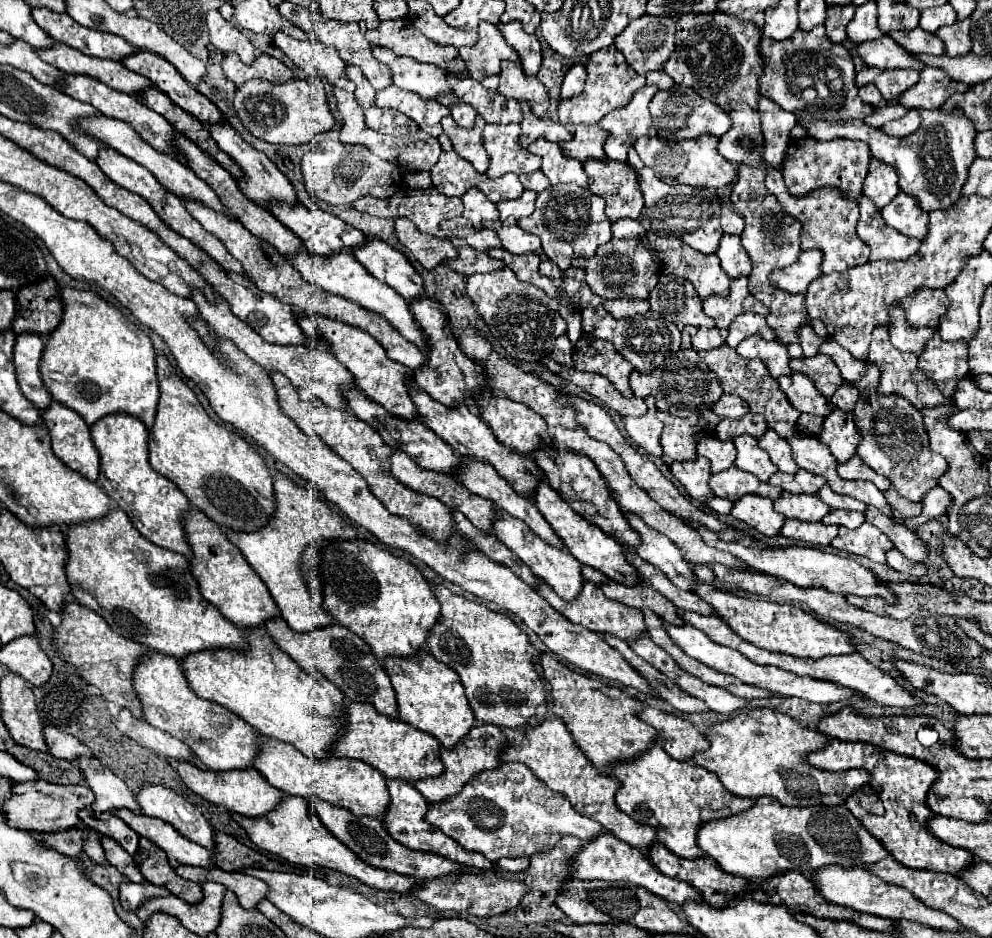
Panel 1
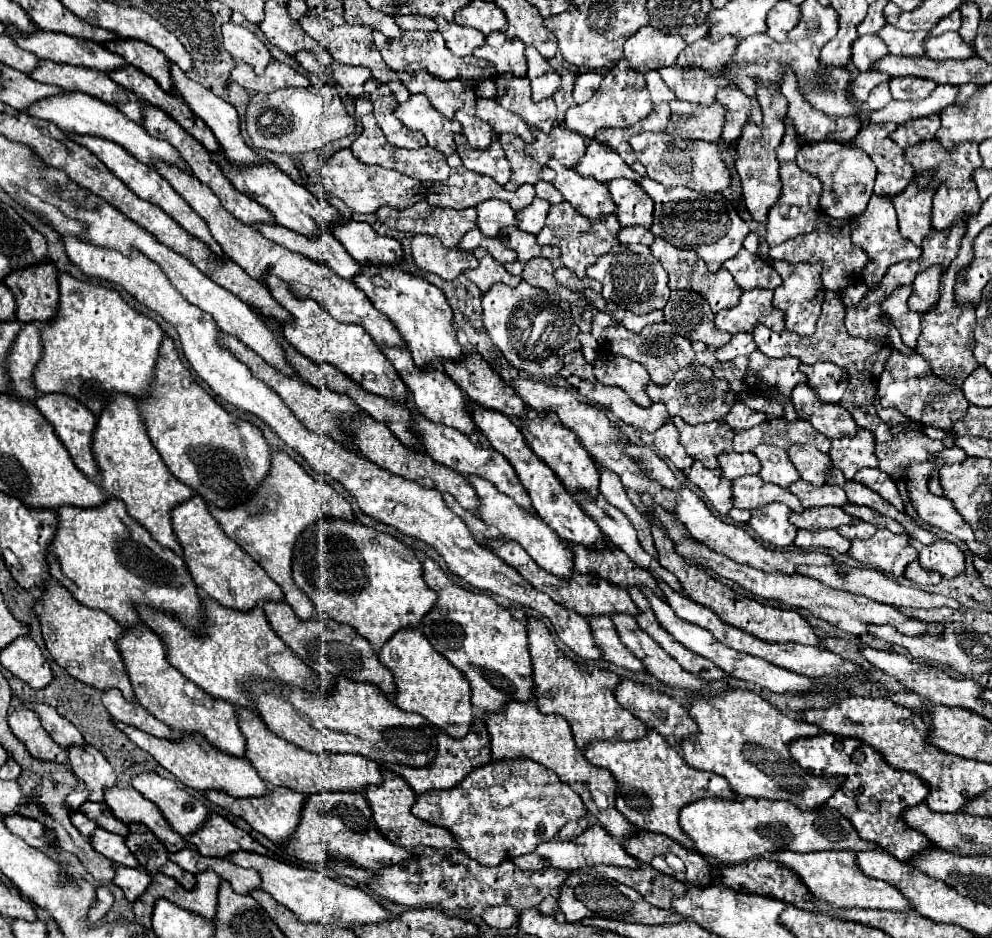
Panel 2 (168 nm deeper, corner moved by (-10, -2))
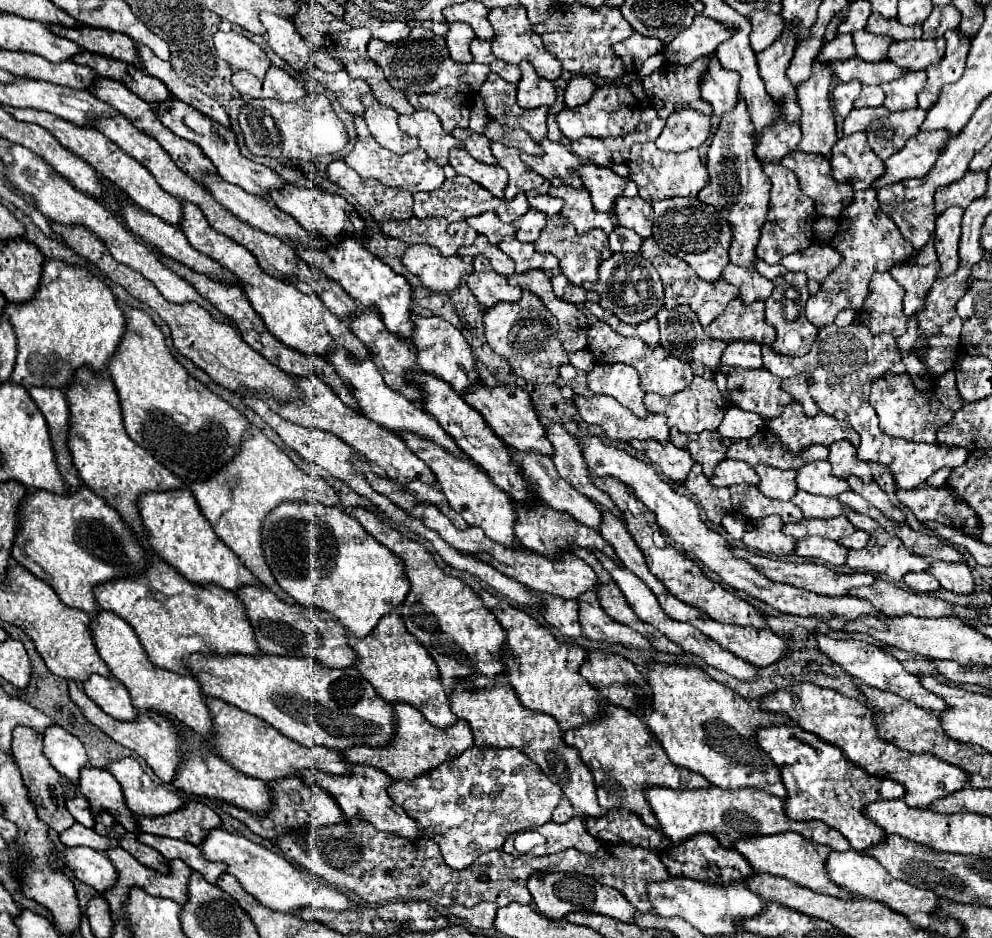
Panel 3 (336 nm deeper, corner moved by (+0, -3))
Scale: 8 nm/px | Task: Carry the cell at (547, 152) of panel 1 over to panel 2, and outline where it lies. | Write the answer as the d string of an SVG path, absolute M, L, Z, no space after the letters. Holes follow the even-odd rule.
M551 159L549 163L551 169L555 169L557 177L553 181L555 189L561 191L561 195L587 219L599 219L605 215L615 213L615 203L609 195L607 185L595 181L595 179L585 179L577 175L575 171L563 167L557 159Z

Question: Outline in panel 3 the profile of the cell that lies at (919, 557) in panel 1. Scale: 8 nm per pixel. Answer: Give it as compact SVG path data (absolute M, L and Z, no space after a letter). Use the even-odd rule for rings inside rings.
M931 560L929 564L931 566L927 572L939 580L941 588L959 594L973 592L973 578L967 564L951 564L951 562L935 562L935 560Z

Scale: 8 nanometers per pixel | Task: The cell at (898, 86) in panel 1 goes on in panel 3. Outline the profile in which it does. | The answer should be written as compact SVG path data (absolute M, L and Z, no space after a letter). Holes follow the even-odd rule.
M923 70L905 74L893 82L881 84L881 90L885 92L885 106L891 112L901 112L909 108L917 108L917 94L925 86L927 74Z

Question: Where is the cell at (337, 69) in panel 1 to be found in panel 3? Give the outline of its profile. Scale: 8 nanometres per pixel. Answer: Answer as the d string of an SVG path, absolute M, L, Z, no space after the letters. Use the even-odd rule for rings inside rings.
M339 70L335 74L331 74L331 84L325 84L325 88L329 88L337 100L341 102L341 106L345 110L349 110L351 114L363 114L363 104L357 100L361 94L369 92L369 84L365 84L365 80L361 78L351 78L345 70Z

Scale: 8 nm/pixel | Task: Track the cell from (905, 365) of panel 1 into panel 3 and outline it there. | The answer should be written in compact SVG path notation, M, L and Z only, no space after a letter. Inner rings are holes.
M909 372L887 374L877 378L871 388L869 404L875 408L879 416L879 426L885 434L905 438L911 442L929 442L929 444L937 442L935 440L937 428L945 426L955 414L951 408L945 408L941 402L937 402L933 386L929 390L917 390Z

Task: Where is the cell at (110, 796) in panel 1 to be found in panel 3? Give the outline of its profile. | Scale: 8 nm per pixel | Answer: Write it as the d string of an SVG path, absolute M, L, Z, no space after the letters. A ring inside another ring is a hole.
M61 726L47 728L43 734L43 752L53 768L63 774L73 786L79 784L81 768L89 766L83 744Z

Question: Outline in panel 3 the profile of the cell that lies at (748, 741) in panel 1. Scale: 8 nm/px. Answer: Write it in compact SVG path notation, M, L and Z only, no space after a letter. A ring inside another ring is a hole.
M649 664L647 670L653 706L645 710L645 720L675 766L705 776L717 788L757 788L787 800L779 768L757 744L759 728L789 724L787 716L761 708L753 710L743 696L733 692L729 686L715 682L697 666Z

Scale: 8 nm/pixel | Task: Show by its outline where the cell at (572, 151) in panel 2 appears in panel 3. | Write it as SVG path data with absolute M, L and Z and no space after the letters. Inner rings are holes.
M545 138L539 144L543 148L541 156L521 154L521 160L529 168L533 168L537 174L545 176L553 186L569 184L569 186L581 188L583 182L579 178L579 174L575 174L581 160L577 156L573 156L573 152L563 142L553 142L549 138Z

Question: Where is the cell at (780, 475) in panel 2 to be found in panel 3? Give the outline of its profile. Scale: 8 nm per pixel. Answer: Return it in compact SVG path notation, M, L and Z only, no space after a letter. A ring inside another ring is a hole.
M757 464L755 472L759 474L759 484L757 488L767 496L767 498L775 498L775 500L791 500L797 484L795 484L795 470L781 470L781 468L773 468L773 466L763 466Z

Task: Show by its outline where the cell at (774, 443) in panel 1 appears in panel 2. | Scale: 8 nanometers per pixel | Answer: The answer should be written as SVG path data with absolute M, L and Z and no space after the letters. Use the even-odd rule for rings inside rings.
M793 445L789 449L789 459L797 467L801 479L813 485L825 485L827 471L831 471L833 467L827 453L821 453L819 449L809 445Z

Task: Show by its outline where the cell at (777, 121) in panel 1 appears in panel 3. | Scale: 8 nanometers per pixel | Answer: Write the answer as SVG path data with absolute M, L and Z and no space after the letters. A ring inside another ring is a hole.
M765 164L763 170L771 180L771 200L769 200L767 226L761 228L761 238L757 244L757 258L765 260L767 264L777 264L783 256L803 250L811 244L817 212L815 212L813 200L809 200L809 196L801 194L797 176L793 172L789 172L789 168L781 166L781 164Z

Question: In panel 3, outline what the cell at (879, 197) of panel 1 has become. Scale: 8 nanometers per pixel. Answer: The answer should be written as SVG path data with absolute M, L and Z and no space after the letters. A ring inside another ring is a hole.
M865 132L837 140L831 152L831 166L833 178L841 182L851 180L853 190L869 188L873 180L879 180L881 172L885 172L885 164L871 152Z

